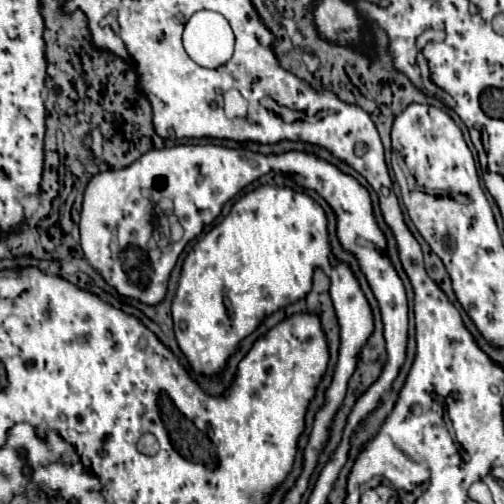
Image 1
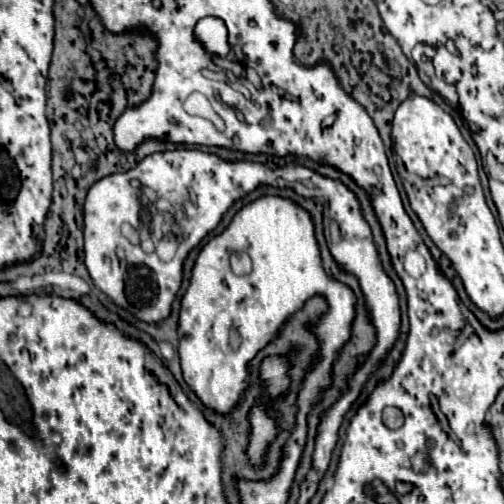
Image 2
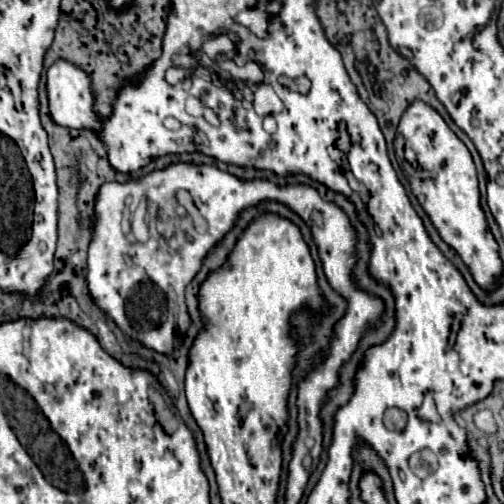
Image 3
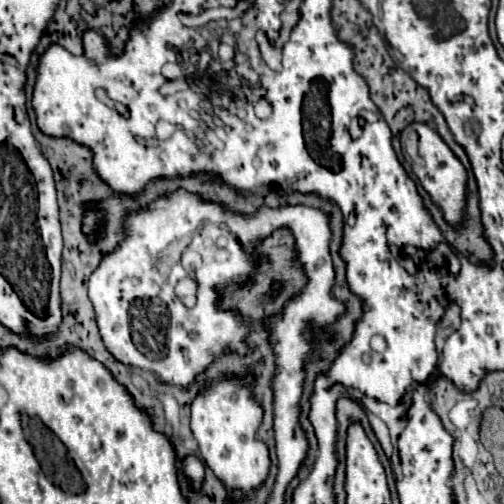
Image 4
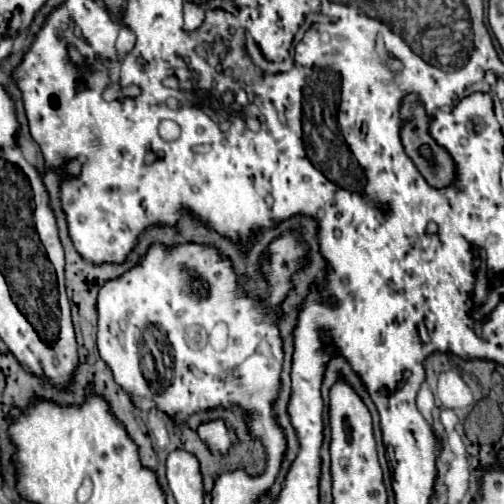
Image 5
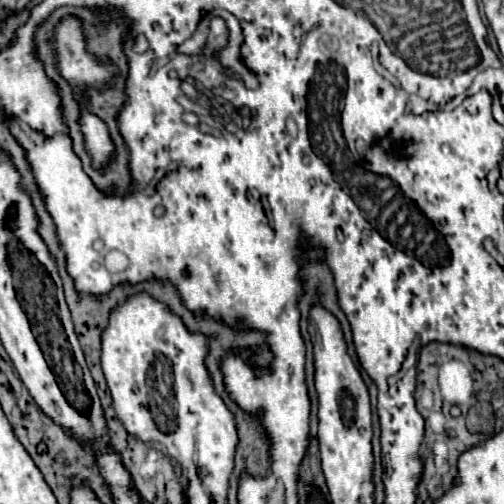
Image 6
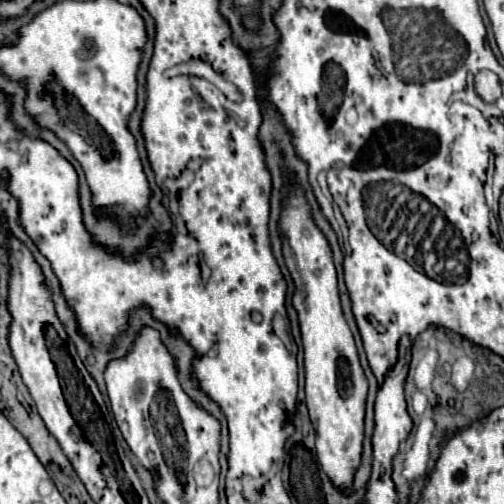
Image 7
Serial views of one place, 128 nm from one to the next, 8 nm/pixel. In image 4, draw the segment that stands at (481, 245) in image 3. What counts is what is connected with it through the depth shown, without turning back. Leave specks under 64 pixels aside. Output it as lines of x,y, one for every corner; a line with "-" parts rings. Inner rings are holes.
412,124
412,128
418,134
418,152
424,160
424,166
414,164
414,172
420,178
426,192
432,196
432,200
442,208
444,218
450,224
462,222
462,208
466,200
466,170
460,164
460,160
452,154
452,150
442,142
442,138
436,134
434,128
428,128
428,124

